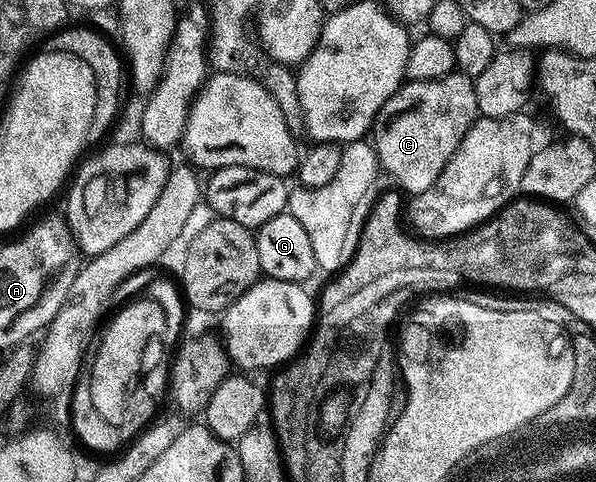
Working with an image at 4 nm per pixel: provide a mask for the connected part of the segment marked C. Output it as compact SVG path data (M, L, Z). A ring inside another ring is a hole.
M457 70L439 80L403 83L398 92L388 98L372 129L372 143L378 152L381 171L385 175L387 172L403 193L431 191L478 117L473 79Z

